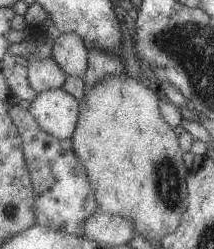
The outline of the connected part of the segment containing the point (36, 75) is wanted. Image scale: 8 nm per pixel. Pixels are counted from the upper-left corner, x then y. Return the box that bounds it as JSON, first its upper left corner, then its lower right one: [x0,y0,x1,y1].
[27,55,66,93]

